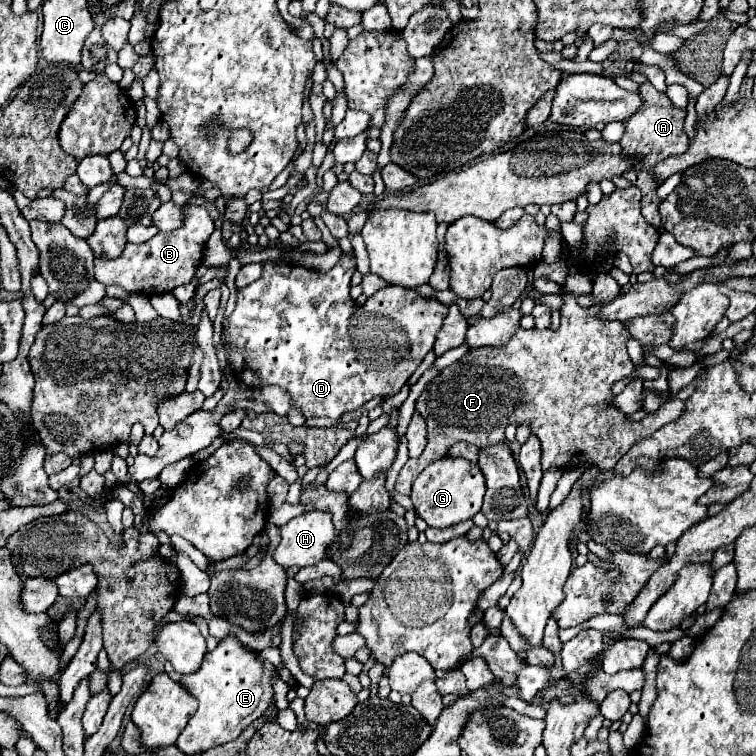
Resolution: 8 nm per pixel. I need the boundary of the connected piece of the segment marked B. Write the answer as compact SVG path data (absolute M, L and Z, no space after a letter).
M186 205L186 221L182 229L158 233L146 243L128 243L120 257L106 259L94 257L94 277L104 285L120 285L128 293L158 295L168 293L178 285L188 283L204 257L204 247L214 231L214 219L204 205Z

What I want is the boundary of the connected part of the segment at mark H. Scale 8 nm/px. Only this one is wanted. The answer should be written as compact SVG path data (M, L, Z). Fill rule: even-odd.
M314 511L302 513L290 519L284 527L280 527L280 543L274 547L272 559L284 569L292 565L298 565L298 567L316 565L318 561L324 559L326 545L332 541L332 537L334 537L334 527L332 527L328 513L314 513Z

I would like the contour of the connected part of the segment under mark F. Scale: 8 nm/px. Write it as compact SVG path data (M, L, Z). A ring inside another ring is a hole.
M570 275L566 287L572 295L564 297L566 303L561 308L562 325L558 331L518 331L512 341L502 347L470 349L462 359L442 369L438 377L426 385L416 401L416 411L426 419L428 445L424 453L414 459L414 465L402 467L396 481L398 493L408 495L414 479L426 469L426 465L446 457L450 445L456 441L466 441L484 447L478 455L478 467L488 485L484 495L486 517L494 521L518 519L526 515L528 501L526 497L520 497L524 491L518 483L516 461L510 447L496 445L504 441L504 427L508 423L532 425L532 431L542 441L544 471L550 467L568 469L570 465L580 465L588 451L588 461L594 461L594 465L606 473L614 469L616 461L636 441L650 437L650 433L682 415L684 402L680 399L669 400L640 423L626 421L622 411L606 405L612 399L612 383L634 371L634 363L626 351L630 335L622 321L600 321L598 307L582 309L576 303L574 295L592 292L592 282L587 275ZM514 489L518 489L518 497L510 497Z

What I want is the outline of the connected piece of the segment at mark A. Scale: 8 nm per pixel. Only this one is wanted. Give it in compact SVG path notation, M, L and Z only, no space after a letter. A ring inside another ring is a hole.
M648 81L640 85L638 93L642 97L642 107L634 113L634 117L628 117L624 123L626 131L618 141L622 147L622 153L626 153L626 157L638 157L642 165L654 165L654 161L662 161L662 157L684 153L688 145L688 137L684 133L686 111L676 109L666 97L666 93L656 91Z

